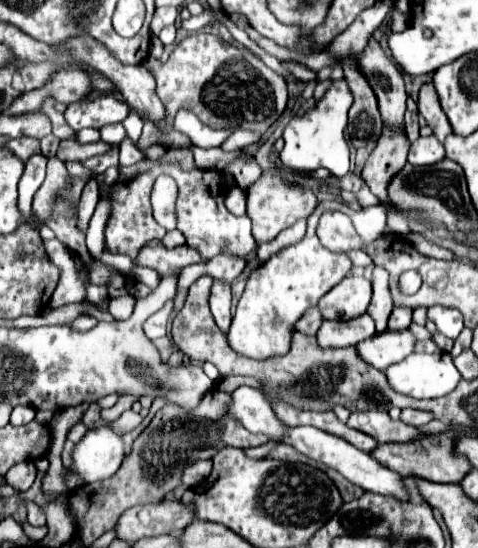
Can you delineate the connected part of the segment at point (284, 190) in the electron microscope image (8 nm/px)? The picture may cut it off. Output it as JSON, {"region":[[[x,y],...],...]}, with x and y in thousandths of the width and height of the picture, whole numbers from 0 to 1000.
{"region":[[[552,308],[548,319],[527,338],[519,338],[515,356],[519,356],[515,392],[527,400],[527,429],[540,440],[540,447],[569,440],[586,422],[615,411],[615,403],[623,403],[628,396],[649,396],[649,389],[665,374],[653,345],[644,345],[628,334],[603,330],[598,323],[590,323],[586,308],[577,308],[577,312]]]}

